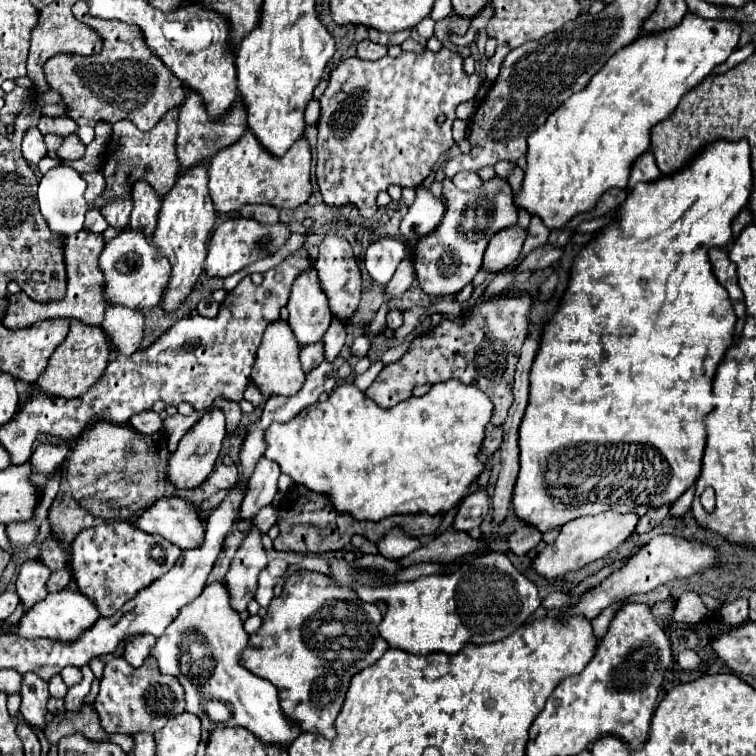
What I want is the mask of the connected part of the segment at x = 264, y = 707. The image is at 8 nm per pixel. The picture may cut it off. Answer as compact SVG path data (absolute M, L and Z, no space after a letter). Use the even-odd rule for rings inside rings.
M212 583L212 585L204 587L200 597L196 597L194 601L190 601L188 605L184 605L180 609L180 613L168 625L164 635L158 639L158 643L154 645L150 655L156 659L160 673L174 675L176 679L180 679L182 687L186 689L186 711L200 717L204 731L214 731L216 727L222 727L222 725L212 723L208 719L206 711L200 709L200 705L206 703L208 699L218 699L222 703L232 705L230 727L246 727L246 729L254 731L254 735L258 735L258 739L262 739L264 743L284 743L284 747L288 747L298 737L300 729L296 725L292 725L290 721L286 721L286 717L282 715L282 711L278 707L276 687L272 683L266 683L266 679L246 671L246 667L240 665L238 657L242 653L242 647L246 647L246 643L248 643L248 633L242 627L240 615L230 609L228 599L230 597L226 595L224 583ZM184 633L198 633L212 649L212 659L216 661L216 667L204 687L196 687L189 677L182 675L182 671L180 671Z

